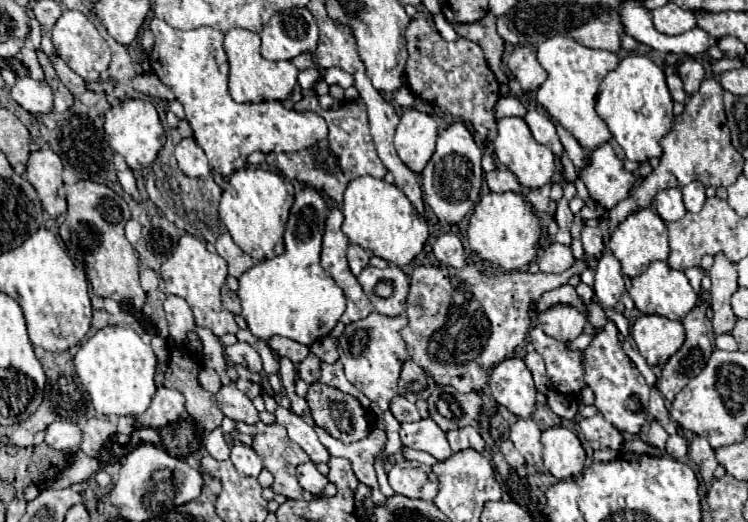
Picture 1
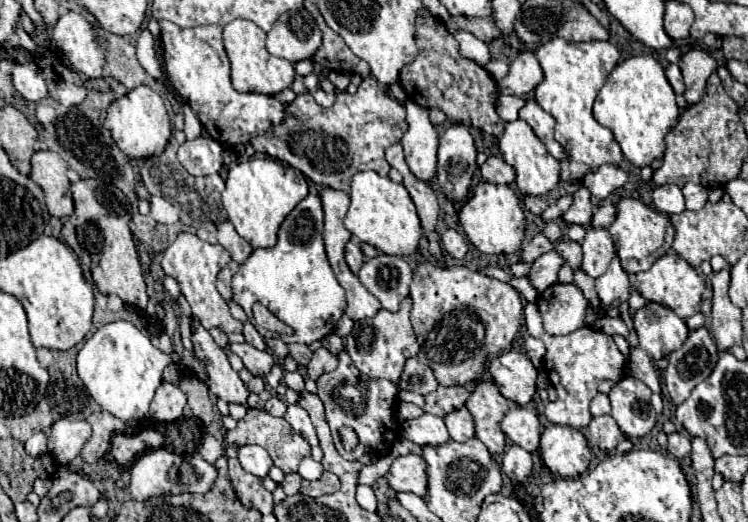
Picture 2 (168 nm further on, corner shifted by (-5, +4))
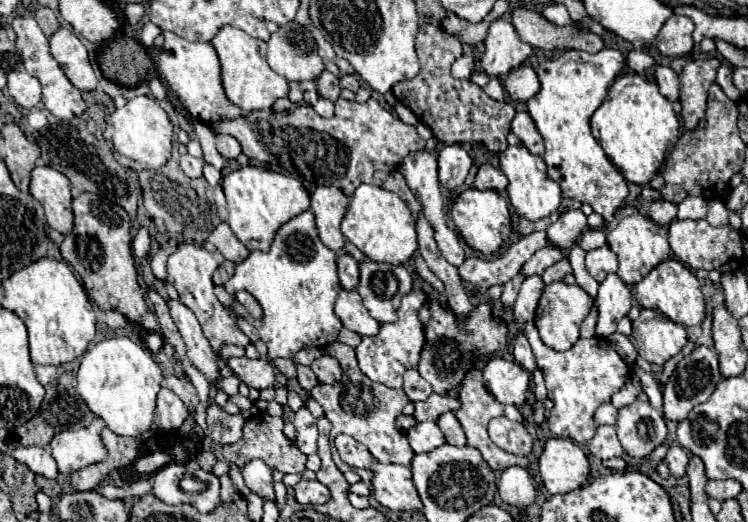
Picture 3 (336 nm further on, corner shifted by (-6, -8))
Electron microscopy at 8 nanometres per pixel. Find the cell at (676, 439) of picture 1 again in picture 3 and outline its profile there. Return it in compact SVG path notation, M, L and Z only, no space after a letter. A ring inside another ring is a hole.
M670 446L668 454L666 454L666 464L670 468L670 474L674 478L680 478L686 474L686 468L688 468L688 452L682 448L682 446Z

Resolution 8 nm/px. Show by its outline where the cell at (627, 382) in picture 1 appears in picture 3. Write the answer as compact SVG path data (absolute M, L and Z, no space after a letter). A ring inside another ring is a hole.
M644 392L630 406L618 410L616 432L622 448L636 460L646 458L666 440L664 416L650 406Z

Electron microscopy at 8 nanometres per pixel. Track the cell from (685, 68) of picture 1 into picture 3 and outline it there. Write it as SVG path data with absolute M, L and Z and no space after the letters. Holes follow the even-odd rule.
M692 60L684 66L680 74L680 102L684 128L692 130L704 118L706 94L716 80L718 60Z

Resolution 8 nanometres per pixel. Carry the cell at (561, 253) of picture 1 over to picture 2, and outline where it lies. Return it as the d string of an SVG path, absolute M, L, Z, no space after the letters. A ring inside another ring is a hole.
M555 250L545 252L543 256L539 256L539 258L533 262L533 266L531 266L529 274L527 274L531 286L533 286L535 290L543 292L543 290L549 288L551 284L555 284L555 282L557 282L557 272L559 272L559 268L561 268L563 264L565 264L565 260L563 260Z

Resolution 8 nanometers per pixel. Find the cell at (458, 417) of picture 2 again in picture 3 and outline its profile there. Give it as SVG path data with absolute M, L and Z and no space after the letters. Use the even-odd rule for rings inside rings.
M452 412L442 414L438 418L438 426L440 426L448 444L452 444L452 446L464 446L466 444L466 434L464 434L460 422L456 420L456 416Z

